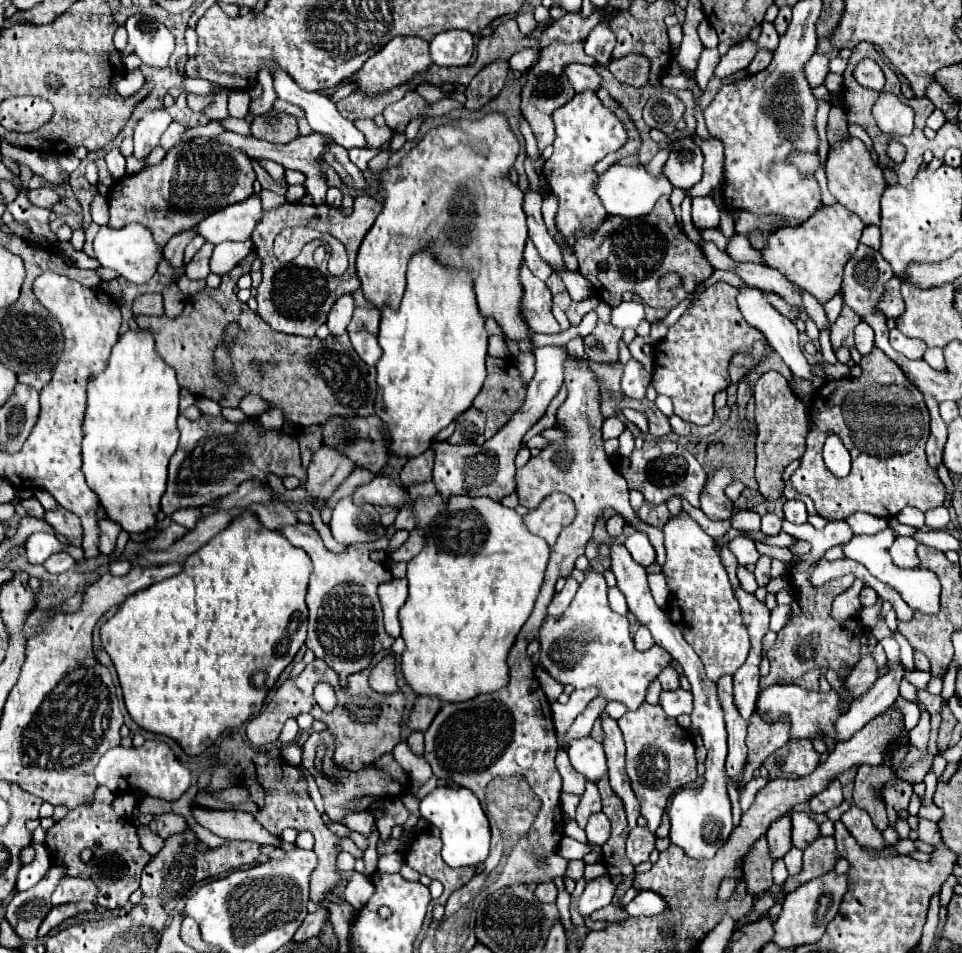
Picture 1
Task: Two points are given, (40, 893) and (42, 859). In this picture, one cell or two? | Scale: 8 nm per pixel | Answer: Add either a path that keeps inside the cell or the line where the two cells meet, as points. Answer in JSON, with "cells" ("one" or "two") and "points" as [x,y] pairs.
{"cells":"two","points":[[18,892],[24,892],[28,889],[31,889],[38,881],[41,881],[46,876],[46,873],[49,871],[49,868],[53,864]]}

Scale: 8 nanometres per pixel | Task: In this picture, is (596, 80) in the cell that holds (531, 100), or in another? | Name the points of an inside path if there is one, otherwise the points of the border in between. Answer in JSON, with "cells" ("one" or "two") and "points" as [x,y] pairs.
{"cells":"two","points":[[576,93],[568,79],[566,67],[569,67],[572,63],[594,66]]}

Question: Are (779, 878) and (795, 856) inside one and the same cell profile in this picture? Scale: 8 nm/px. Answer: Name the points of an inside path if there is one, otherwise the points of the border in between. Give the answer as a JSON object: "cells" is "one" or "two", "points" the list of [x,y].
{"cells":"two","points":[[783,858],[784,863],[786,863],[786,867],[788,869],[788,873],[790,875]]}

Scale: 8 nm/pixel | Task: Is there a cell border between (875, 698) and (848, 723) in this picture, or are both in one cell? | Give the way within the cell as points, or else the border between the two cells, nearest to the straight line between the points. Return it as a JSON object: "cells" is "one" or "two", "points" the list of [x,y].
{"cells":"one","points":[[860,709]]}

